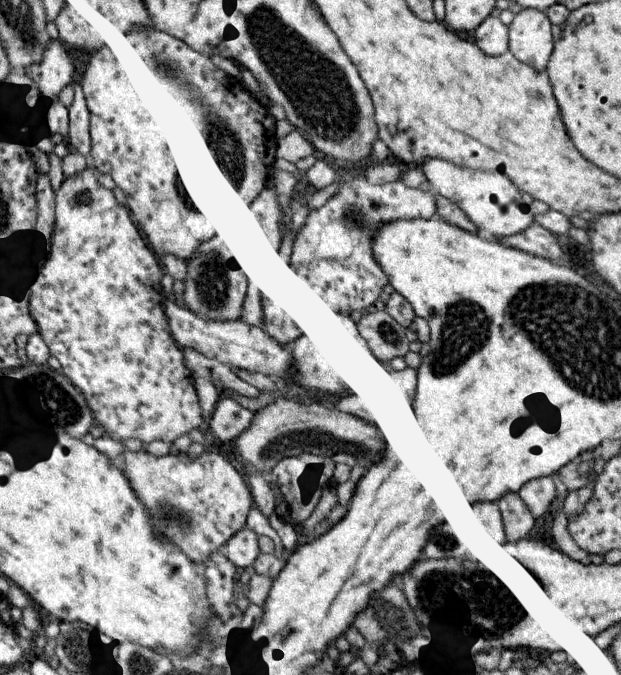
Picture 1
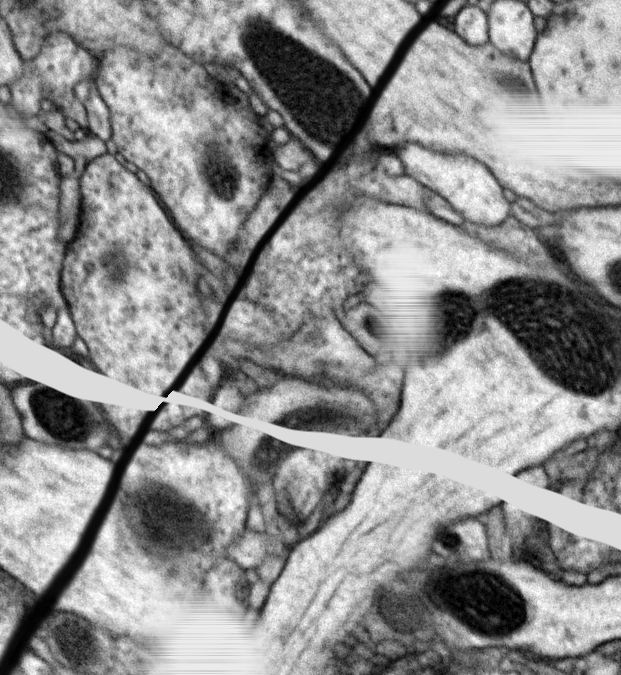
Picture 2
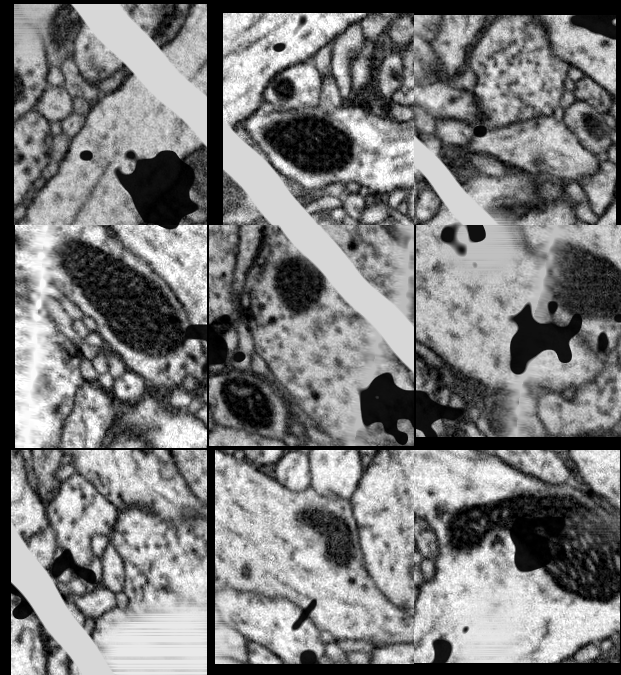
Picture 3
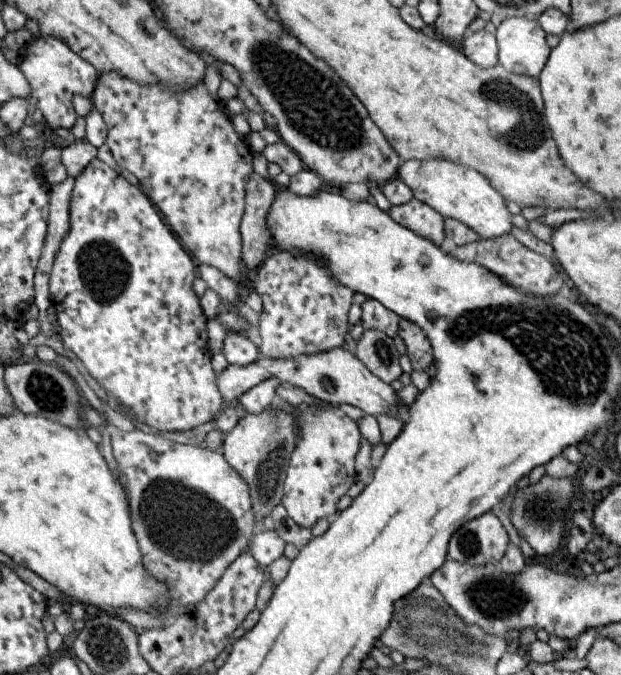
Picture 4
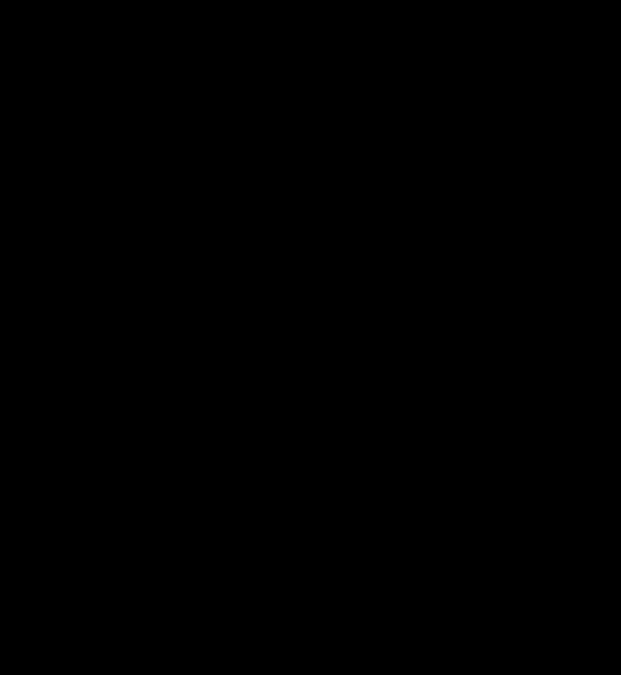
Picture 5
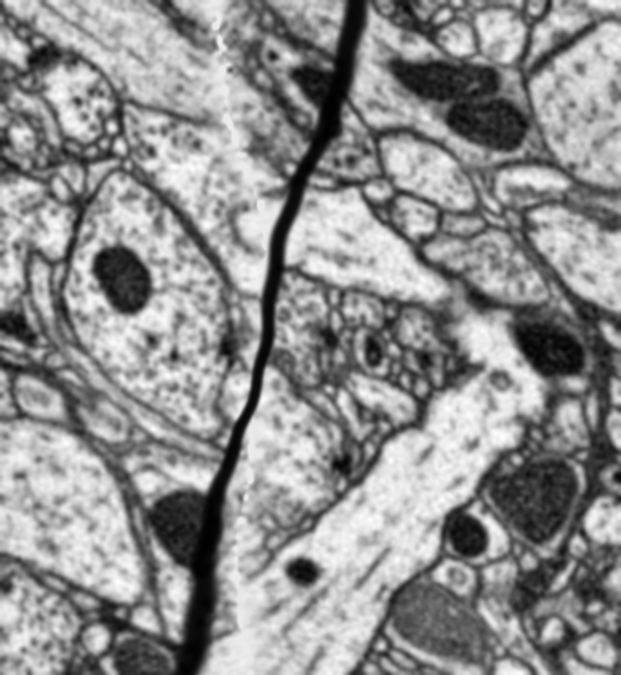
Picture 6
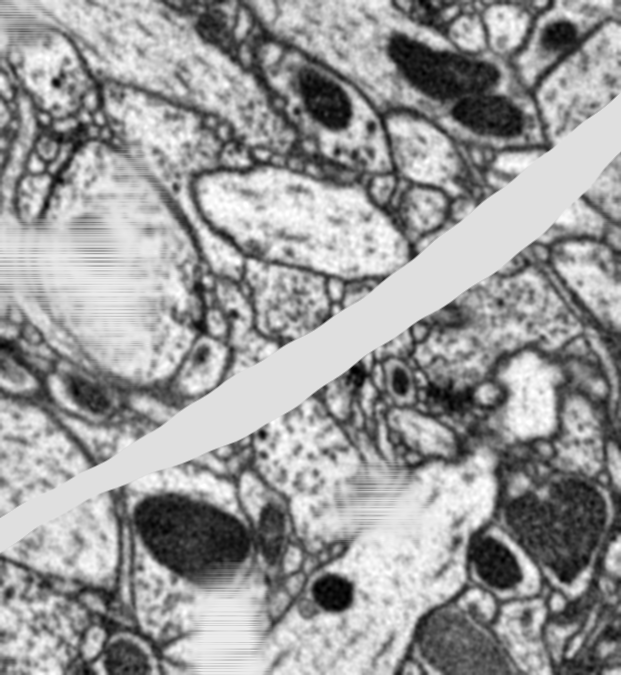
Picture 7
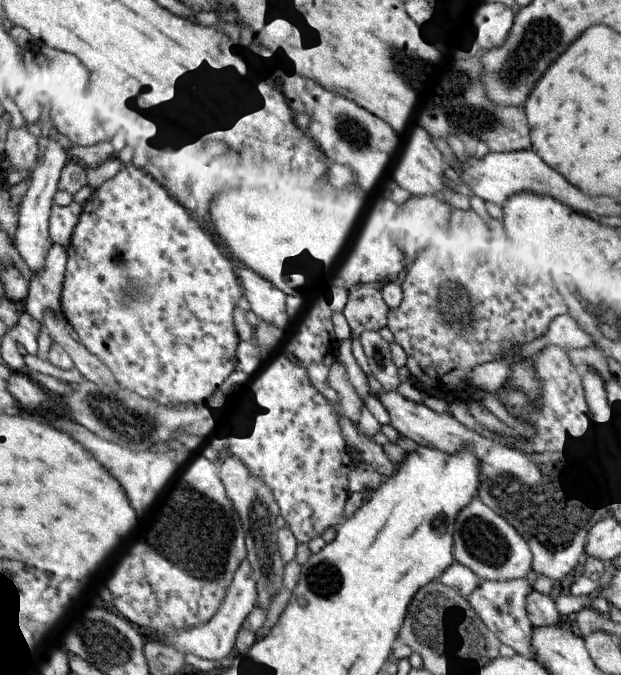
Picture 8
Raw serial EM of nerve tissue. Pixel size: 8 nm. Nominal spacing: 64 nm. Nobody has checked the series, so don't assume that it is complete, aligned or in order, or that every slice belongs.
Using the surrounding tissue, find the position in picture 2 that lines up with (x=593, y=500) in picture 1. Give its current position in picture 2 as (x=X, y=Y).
(x=587, y=490)

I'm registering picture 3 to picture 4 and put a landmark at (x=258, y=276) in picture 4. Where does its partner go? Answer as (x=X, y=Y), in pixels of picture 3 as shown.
(x=468, y=53)

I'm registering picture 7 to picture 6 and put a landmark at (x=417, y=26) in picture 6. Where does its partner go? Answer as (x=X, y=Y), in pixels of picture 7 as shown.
(x=431, y=19)

